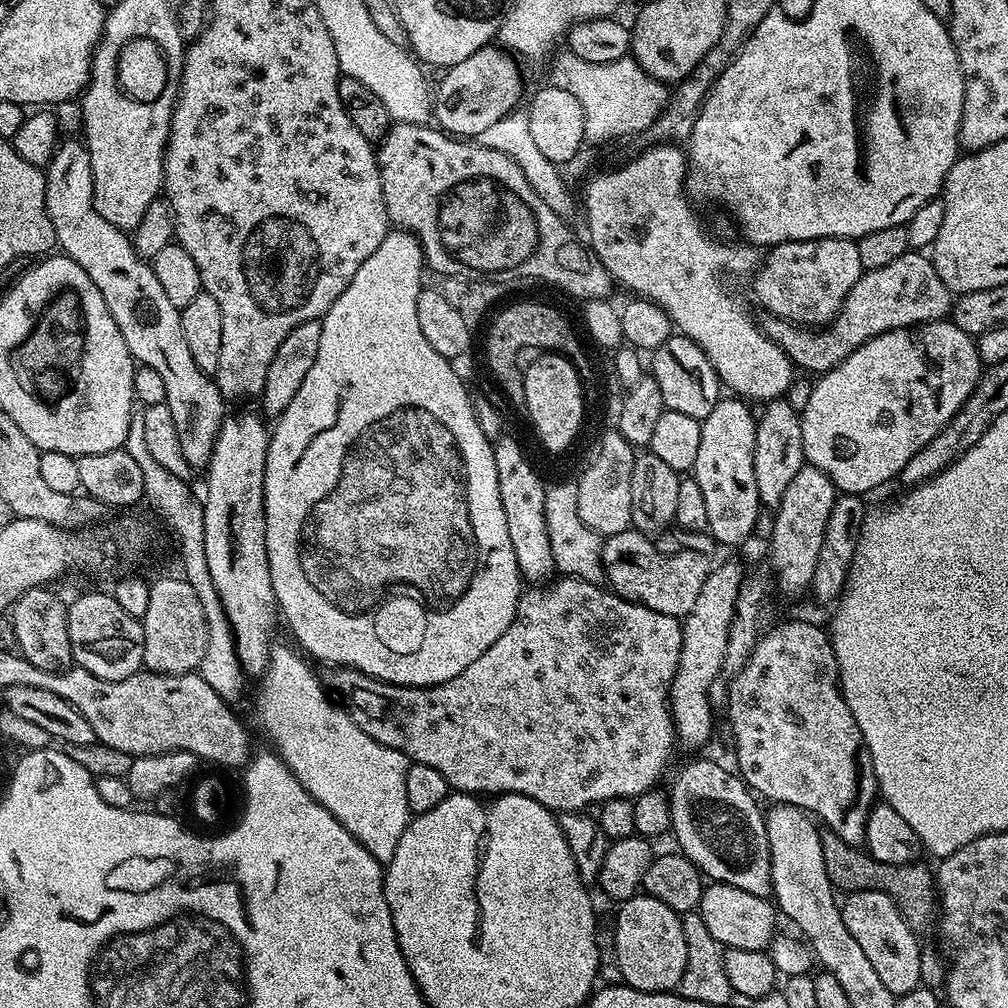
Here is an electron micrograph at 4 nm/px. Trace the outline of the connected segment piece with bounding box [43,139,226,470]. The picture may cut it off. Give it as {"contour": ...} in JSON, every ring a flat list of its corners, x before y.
{"contour":[[61,139,43,173,46,214,56,231,59,251,90,274,90,282,98,286,98,294,102,294,110,318,114,318,118,330,122,330,122,339,133,361,150,370,158,370,166,385,164,404,176,427,180,452,190,467,207,469,226,415,226,401,215,379,198,370,198,364,191,357,182,335,180,309,163,292,151,263,137,255,129,233,115,228,98,214,92,201,90,154,79,139]]}

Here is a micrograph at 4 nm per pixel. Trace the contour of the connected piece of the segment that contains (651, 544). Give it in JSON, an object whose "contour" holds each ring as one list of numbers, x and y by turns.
{"contour":[[635,530,619,532,607,537,602,544,603,579,606,581,607,587,624,600,646,606,658,614,670,614,677,618,688,616,690,610,694,610,694,601,697,600,698,593,702,591,702,582,706,582,706,578,714,567,714,559,712,560,714,541,708,534,688,534,683,538,685,539,684,548,659,548,653,537,645,536,644,533]]}

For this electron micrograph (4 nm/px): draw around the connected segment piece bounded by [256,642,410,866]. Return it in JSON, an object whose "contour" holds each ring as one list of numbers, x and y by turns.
{"contour":[[279,642,269,647,268,664,259,677,260,689,256,692,256,720,268,731,269,738,276,743,275,751,284,760,284,765,296,775,300,785,326,810,330,810,330,814,380,865,386,866,390,858,394,858,394,850,398,850,398,838,402,838,410,819,404,781,410,761,398,750,382,746,366,735,358,722,350,718,348,711,329,695,321,677,319,680,312,673,313,665,293,648,287,648]]}

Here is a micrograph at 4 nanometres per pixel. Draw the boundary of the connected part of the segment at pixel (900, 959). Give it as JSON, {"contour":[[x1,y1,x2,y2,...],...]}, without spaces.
{"contour":[[853,892,845,895,840,909,846,922,846,930,862,946,866,958,870,958,870,966,882,978,886,990,890,990,897,998,906,995,910,990,921,987,920,954,917,933,912,931,904,915,889,896,881,892]]}

